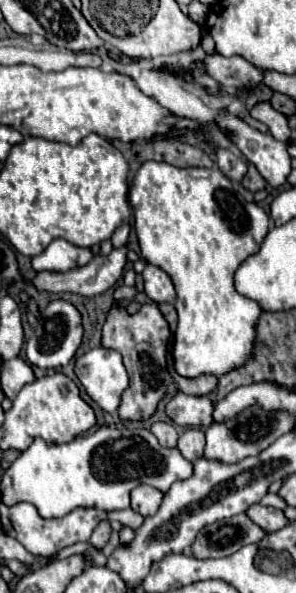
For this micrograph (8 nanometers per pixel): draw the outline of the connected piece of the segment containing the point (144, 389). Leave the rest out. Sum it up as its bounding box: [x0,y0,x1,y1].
[101,302,171,420]

